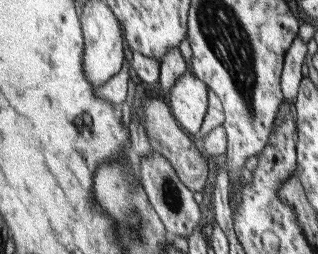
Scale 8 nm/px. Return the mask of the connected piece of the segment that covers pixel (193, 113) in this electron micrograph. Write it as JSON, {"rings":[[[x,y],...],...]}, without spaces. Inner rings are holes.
{"rings":[[[187,70],[185,74],[179,74],[173,80],[173,86],[169,88],[167,94],[167,106],[173,120],[191,138],[197,136],[201,120],[205,116],[205,106],[207,106],[205,90],[207,86]]]}

